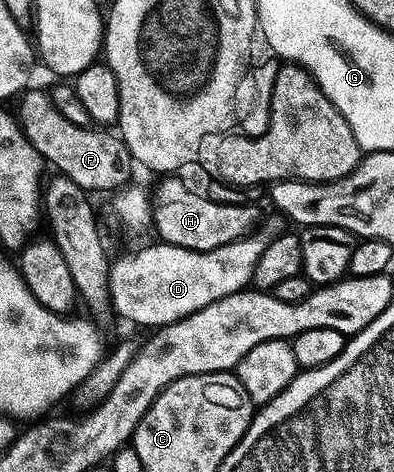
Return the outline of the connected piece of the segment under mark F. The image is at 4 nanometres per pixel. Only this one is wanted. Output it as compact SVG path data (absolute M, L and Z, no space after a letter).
M28 91L21 99L18 123L30 144L40 153L44 161L53 164L62 177L75 181L88 194L116 191L129 181L135 168L129 149L118 135L79 127L69 122L53 104L50 95L44 91Z

